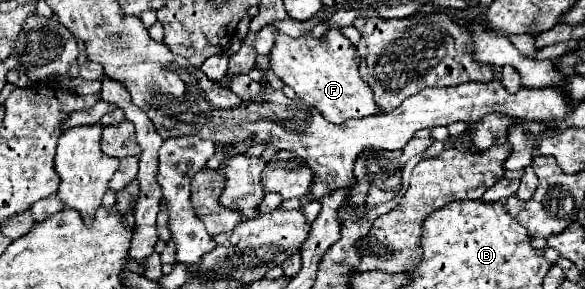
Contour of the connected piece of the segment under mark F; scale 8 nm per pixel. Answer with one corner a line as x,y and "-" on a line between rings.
330,28
324,38
312,38
310,32
304,32
300,38
278,34
274,50
268,56
272,72
328,122
338,124
348,118
364,118
380,112
372,88
360,80
360,56
340,30

